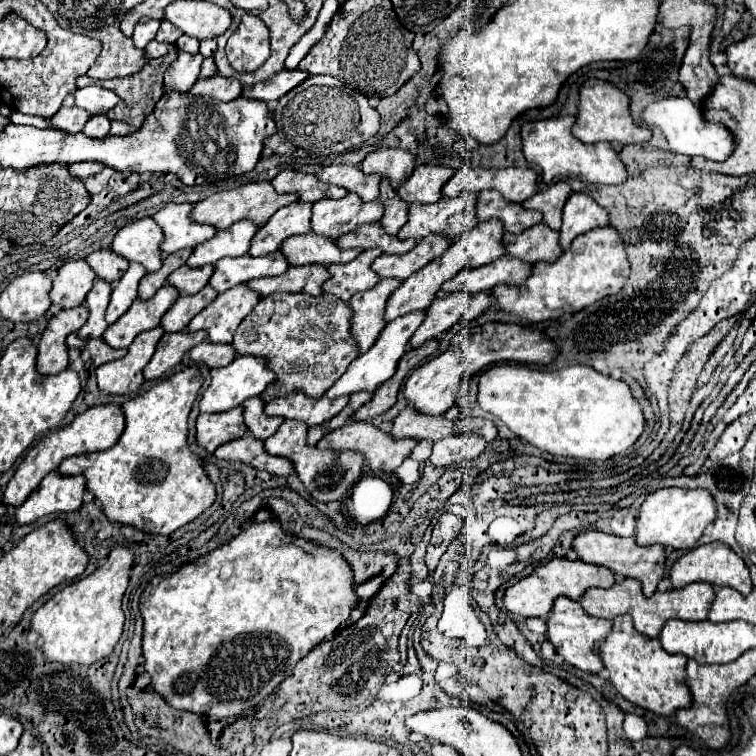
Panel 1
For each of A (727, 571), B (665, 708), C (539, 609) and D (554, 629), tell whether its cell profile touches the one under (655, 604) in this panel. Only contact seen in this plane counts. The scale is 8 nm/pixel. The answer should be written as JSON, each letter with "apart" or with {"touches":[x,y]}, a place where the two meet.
{"A":{"touches":[696,582]},"B":{"touches":[634,626]},"C":{"touches":[597,587]},"D":{"touches":[591,615]}}

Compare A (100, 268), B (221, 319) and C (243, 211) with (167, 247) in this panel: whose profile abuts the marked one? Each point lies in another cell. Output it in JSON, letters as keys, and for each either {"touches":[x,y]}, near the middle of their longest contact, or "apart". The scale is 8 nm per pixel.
{"A":"apart","B":"apart","C":{"touches":[200,222]}}

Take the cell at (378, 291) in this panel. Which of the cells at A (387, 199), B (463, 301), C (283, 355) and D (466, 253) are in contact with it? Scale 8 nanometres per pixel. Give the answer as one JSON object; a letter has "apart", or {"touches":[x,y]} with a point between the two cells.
{"A":"apart","B":"apart","C":{"touches":[349,327]},"D":{"touches":[387,301]}}

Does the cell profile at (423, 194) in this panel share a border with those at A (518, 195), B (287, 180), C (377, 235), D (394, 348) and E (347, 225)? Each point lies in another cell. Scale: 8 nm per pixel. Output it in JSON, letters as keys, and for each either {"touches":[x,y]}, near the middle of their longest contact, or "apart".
{"A":{"touches":[445,183]},"B":"apart","C":"apart","D":"apart","E":"apart"}

